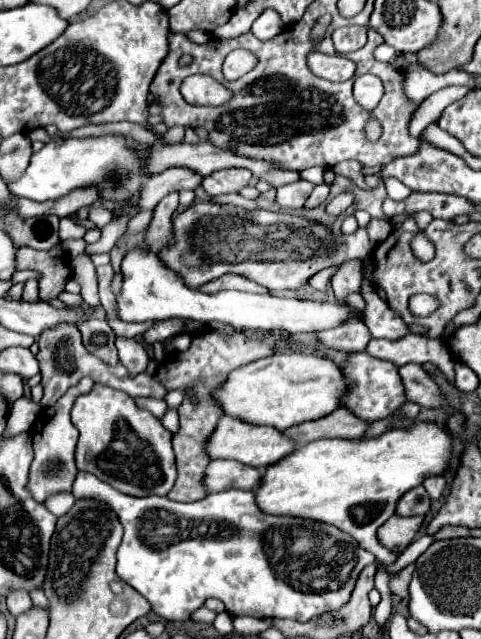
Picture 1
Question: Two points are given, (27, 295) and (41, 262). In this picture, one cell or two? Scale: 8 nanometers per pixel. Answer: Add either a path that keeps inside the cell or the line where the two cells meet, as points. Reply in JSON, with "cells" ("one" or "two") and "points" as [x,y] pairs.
{"cells":"two","points":[[16,270],[33,270],[39,273],[39,300]]}

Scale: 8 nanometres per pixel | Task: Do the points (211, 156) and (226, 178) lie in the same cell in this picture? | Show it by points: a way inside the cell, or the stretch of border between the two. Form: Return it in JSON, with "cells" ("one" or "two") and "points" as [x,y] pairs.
{"cells":"two","points":[[202,177],[206,177],[221,169],[245,168],[252,171],[256,178]]}

